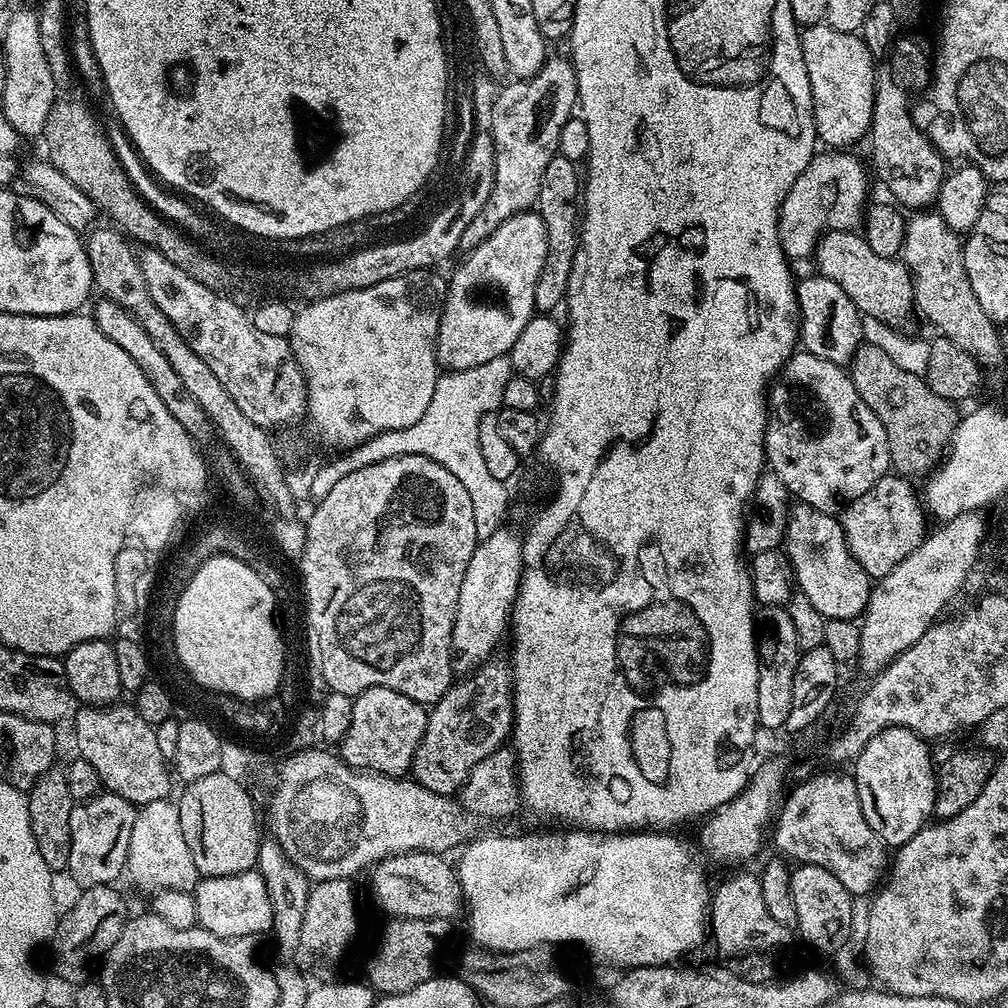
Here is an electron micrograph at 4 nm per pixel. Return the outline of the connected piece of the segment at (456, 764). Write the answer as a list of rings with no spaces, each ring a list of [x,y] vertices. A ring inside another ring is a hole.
[[[498,660],[481,665],[473,673],[455,681],[443,698],[429,709],[422,742],[412,755],[411,779],[426,786],[426,790],[430,790],[434,794],[455,797],[464,787],[464,783],[468,781],[470,770],[474,770],[474,766],[478,766],[478,762],[482,762],[482,758],[494,754],[500,747],[503,747],[511,735],[513,724],[511,684],[511,667],[505,661],[502,663]]]

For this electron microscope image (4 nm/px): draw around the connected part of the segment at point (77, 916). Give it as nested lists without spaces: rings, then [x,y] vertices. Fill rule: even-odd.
[[[99,884],[93,888],[86,888],[81,891],[78,902],[74,903],[74,908],[68,913],[59,917],[56,925],[56,933],[50,941],[52,956],[60,960],[56,972],[65,980],[69,986],[85,983],[86,976],[74,969],[83,960],[92,960],[103,957],[106,952],[114,946],[119,936],[123,932],[124,923],[130,916],[130,911],[124,900],[115,892],[115,887],[107,884]]]

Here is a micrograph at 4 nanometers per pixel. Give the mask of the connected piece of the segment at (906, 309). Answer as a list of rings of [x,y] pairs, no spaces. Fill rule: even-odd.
[[[859,231],[825,232],[816,243],[815,260],[815,271],[830,278],[830,282],[838,282],[864,316],[878,318],[885,326],[900,326],[896,324],[906,323],[908,315],[913,315],[916,295],[908,268],[899,259],[874,254]]]

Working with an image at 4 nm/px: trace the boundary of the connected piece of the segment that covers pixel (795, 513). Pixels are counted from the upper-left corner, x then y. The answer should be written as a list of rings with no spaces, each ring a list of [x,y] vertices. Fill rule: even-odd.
[[[797,503],[791,509],[782,548],[787,552],[796,575],[799,595],[810,598],[814,610],[818,610],[825,620],[856,620],[863,617],[873,581],[866,570],[858,566],[858,558],[850,554],[844,527],[833,513],[819,512],[808,504]]]

